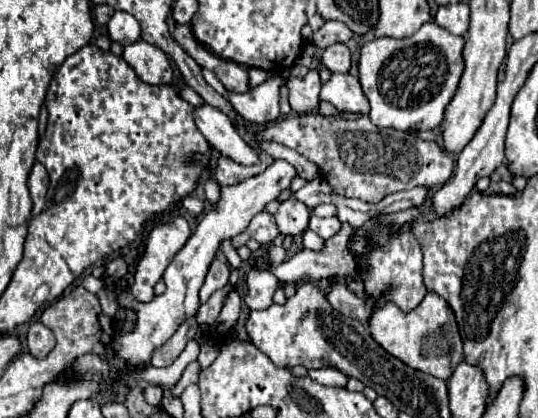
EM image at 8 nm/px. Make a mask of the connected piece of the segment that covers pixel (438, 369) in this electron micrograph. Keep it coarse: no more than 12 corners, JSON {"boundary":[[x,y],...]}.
{"boundary":[[435,292],[409,314],[371,314],[369,334],[413,370],[449,380],[463,360],[455,316]]}

